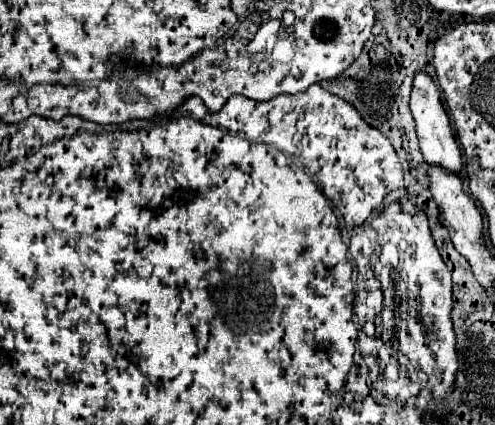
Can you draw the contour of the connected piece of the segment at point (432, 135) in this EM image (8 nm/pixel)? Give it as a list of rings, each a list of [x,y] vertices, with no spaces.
[[[417,72],[415,74],[409,104],[411,104],[411,114],[413,114],[413,120],[415,120],[419,146],[421,146],[421,152],[423,152],[425,160],[431,162],[431,164],[439,164],[439,166],[459,174],[461,166],[463,166],[461,164],[461,152],[459,152],[459,146],[457,146],[457,142],[453,138],[451,122],[449,122],[447,110],[445,110],[445,106],[441,102],[439,90],[437,90],[437,86],[433,84],[433,80],[431,80],[431,76],[427,72]]]

